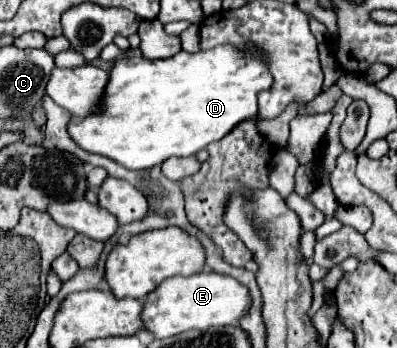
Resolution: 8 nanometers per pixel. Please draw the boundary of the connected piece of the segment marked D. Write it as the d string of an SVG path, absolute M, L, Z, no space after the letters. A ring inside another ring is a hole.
M218 46L196 54L180 50L176 56L166 60L148 60L144 56L124 54L114 60L98 112L86 118L72 118L68 122L68 134L86 152L112 158L128 170L144 170L162 164L170 156L194 156L210 142L224 138L236 124L258 112L256 94L268 90L270 84L272 76L266 64L260 58L254 58L252 48L240 52L234 46Z

